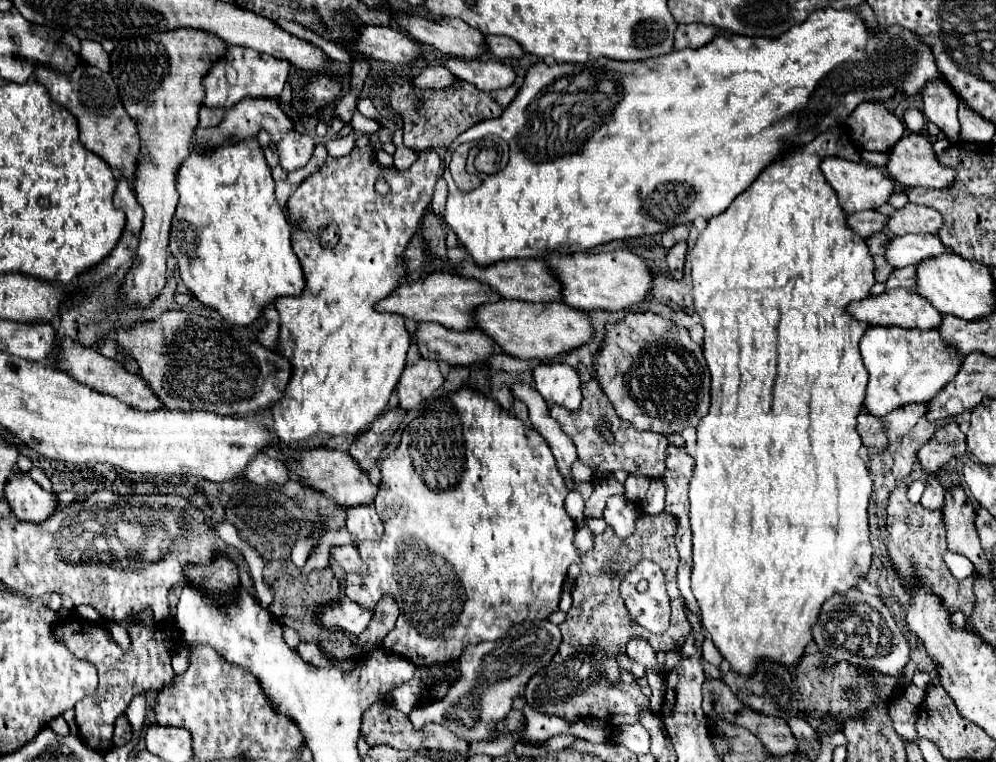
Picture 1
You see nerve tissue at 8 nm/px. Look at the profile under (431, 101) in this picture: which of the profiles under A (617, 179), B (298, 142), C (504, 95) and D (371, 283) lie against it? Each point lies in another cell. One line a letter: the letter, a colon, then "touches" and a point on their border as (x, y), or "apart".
A: touches (475, 124)
B: apart
C: touches (496, 100)
D: touches (430, 148)

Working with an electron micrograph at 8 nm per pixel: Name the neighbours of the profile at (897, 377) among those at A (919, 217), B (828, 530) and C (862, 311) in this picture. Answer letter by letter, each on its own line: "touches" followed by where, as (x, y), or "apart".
A: apart
B: touches (864, 367)
C: touches (902, 327)

